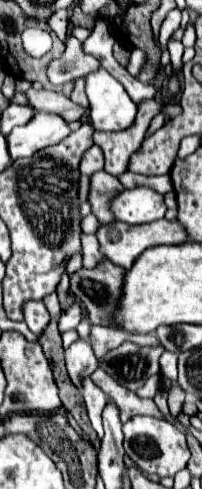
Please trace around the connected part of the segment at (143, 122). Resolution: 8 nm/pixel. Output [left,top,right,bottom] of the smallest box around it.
[94,100,160,176]

